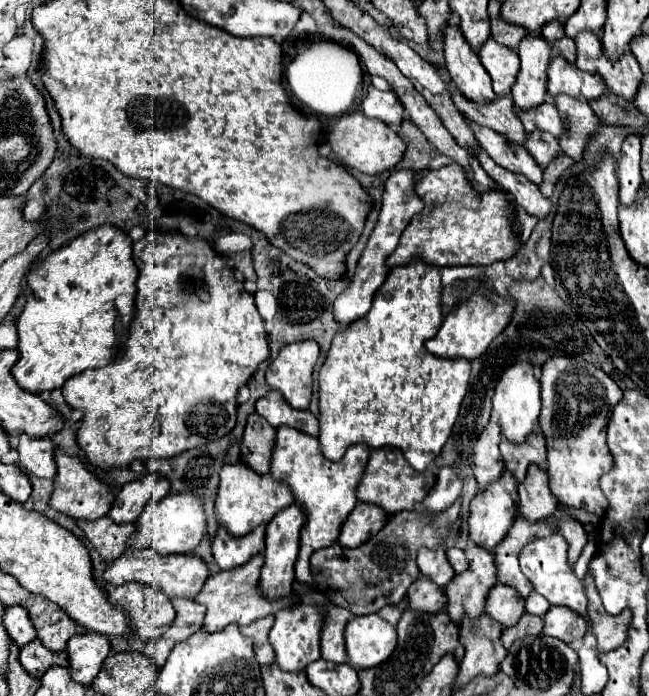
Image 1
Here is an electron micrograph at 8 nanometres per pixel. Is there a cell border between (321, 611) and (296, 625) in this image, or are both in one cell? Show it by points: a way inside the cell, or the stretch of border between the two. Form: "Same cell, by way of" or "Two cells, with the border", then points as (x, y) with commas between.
Same cell, by way of (313, 619)

